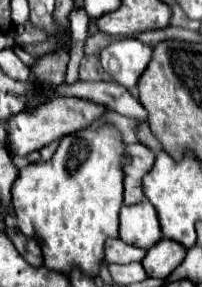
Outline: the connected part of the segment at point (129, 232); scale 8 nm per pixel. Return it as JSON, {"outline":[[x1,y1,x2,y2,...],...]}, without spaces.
{"outline":[[140,201,130,207,122,207,120,211,120,239,128,245,150,249,156,241,160,241,162,231,156,217,156,209,150,201]]}

